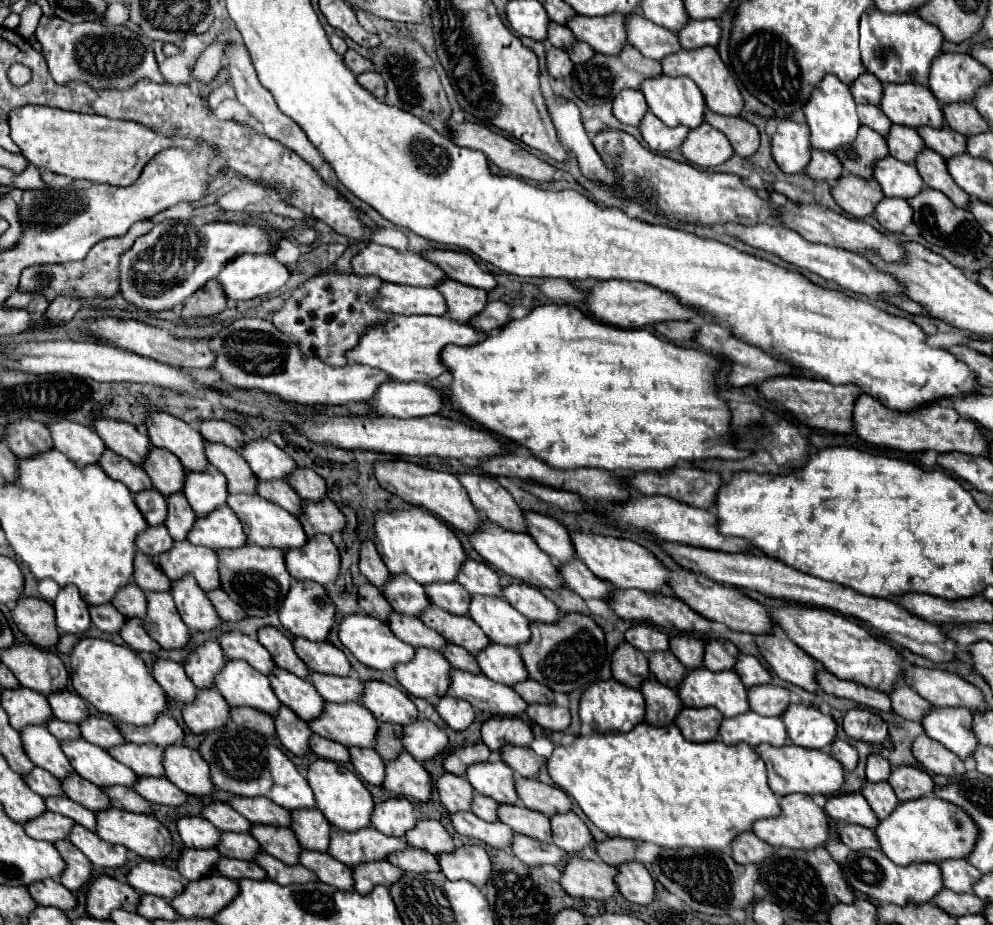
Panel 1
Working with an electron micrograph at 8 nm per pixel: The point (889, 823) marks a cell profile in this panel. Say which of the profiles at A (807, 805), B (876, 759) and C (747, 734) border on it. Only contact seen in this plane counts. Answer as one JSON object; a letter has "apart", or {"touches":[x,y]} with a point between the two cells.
{"A":"apart","B":"apart","C":"apart"}

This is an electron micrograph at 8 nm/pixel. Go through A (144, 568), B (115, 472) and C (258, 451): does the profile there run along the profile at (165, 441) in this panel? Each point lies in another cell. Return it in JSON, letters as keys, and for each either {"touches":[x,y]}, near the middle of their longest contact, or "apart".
{"A":"apart","B":"apart","C":"apart"}

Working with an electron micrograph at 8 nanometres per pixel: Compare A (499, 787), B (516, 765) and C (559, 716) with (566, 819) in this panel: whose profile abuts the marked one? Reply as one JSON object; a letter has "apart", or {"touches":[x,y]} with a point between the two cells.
{"A":"apart","B":"apart","C":"apart"}

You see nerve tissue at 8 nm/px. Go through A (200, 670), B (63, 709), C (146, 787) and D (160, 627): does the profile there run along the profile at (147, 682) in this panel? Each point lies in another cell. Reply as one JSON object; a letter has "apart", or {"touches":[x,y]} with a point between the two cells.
{"A":"apart","B":{"touches":[81,697]},"C":"apart","D":"apart"}

